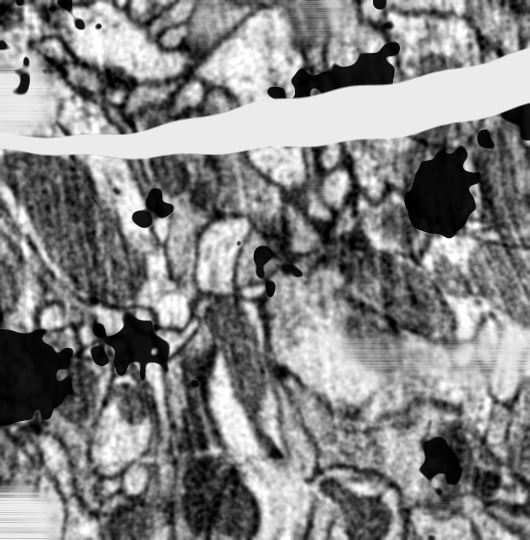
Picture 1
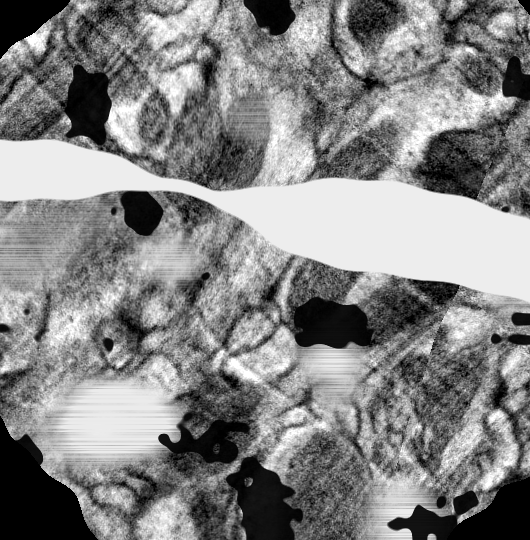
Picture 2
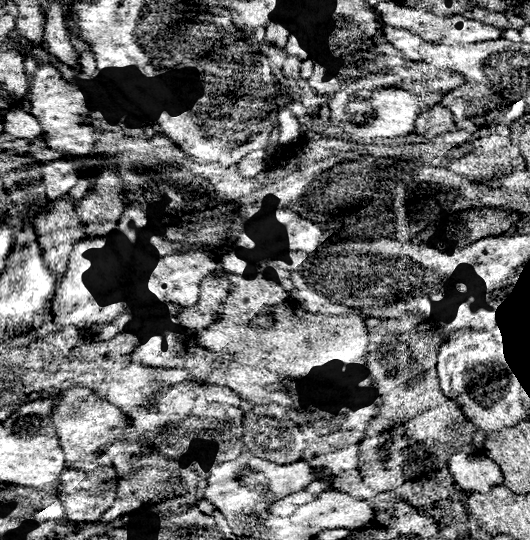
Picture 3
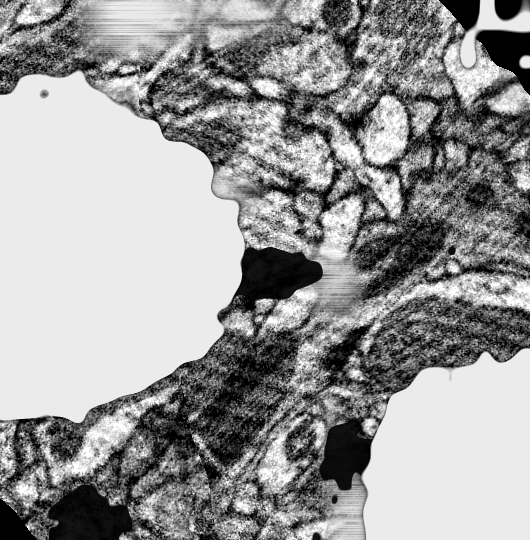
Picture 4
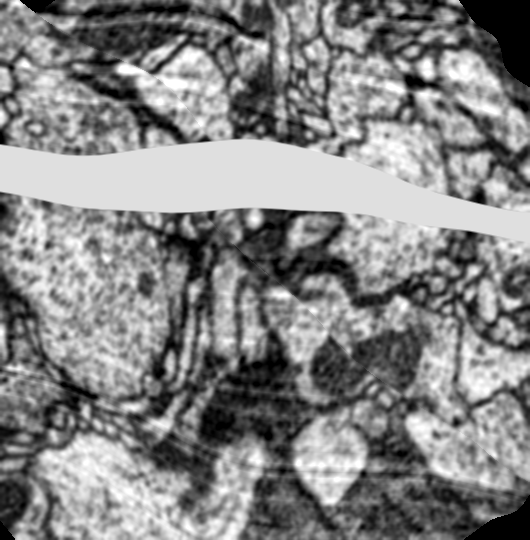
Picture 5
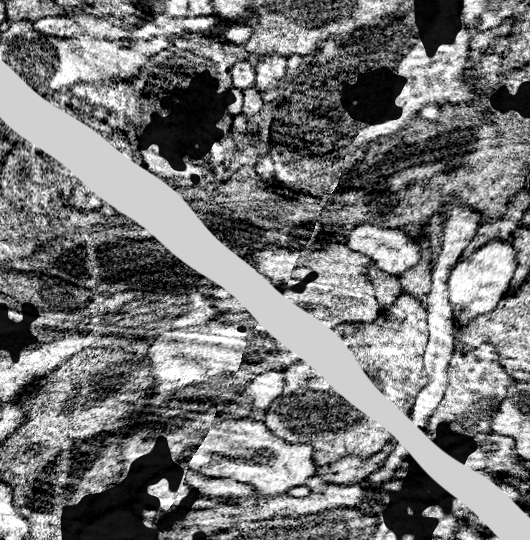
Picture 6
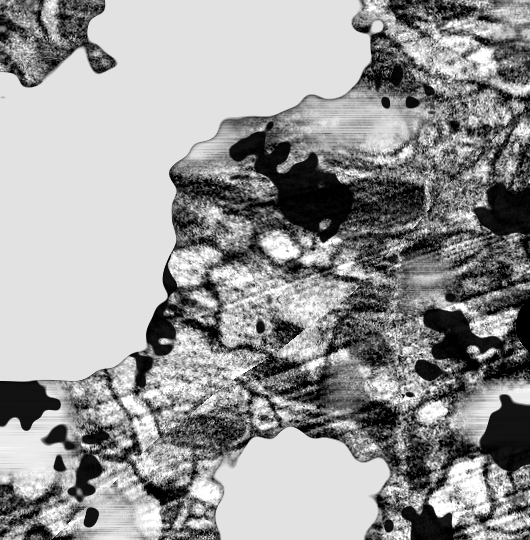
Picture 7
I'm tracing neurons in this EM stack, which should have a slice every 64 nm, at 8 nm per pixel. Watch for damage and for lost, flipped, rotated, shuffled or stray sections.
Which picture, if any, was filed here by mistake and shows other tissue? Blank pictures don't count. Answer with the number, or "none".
5

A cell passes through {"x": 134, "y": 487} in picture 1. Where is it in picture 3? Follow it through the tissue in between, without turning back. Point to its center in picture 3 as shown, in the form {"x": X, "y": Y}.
{"x": 437, "y": 120}

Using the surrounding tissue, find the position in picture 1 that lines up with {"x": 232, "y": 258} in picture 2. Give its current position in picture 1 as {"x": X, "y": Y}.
{"x": 316, "y": 277}

